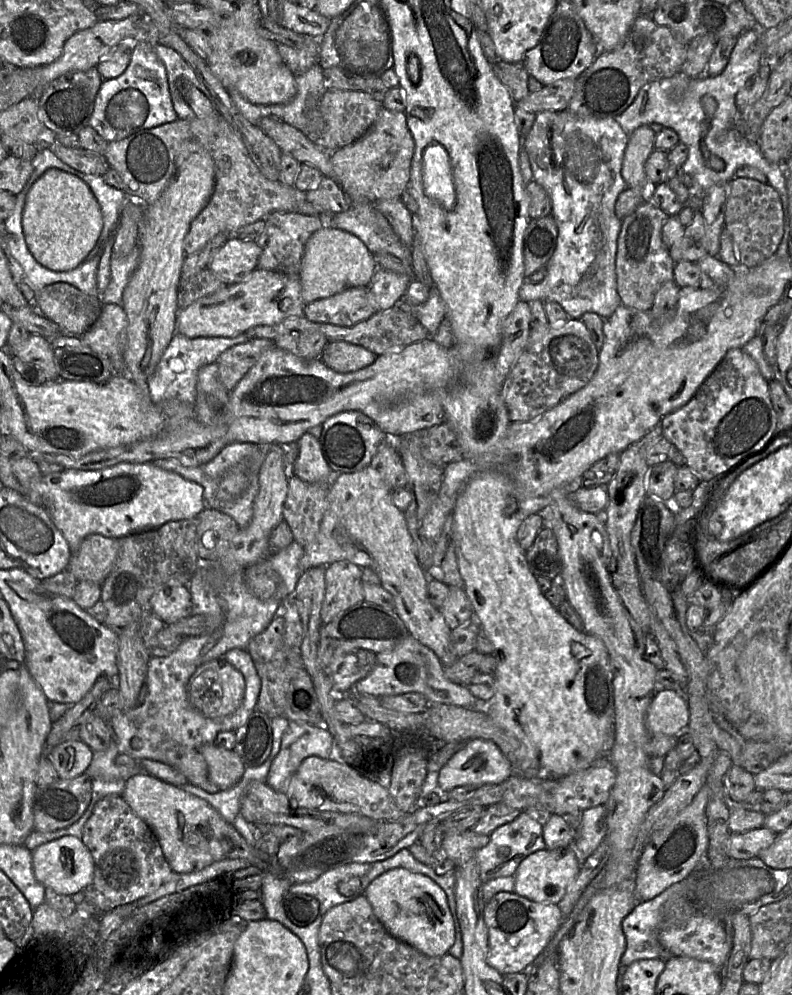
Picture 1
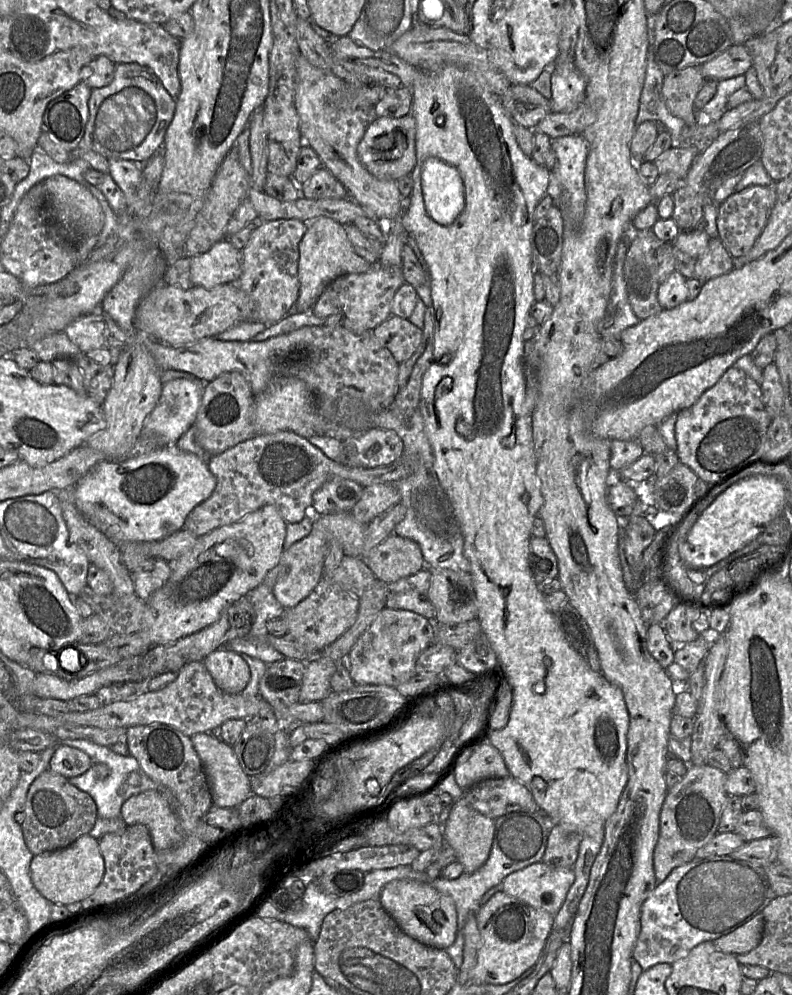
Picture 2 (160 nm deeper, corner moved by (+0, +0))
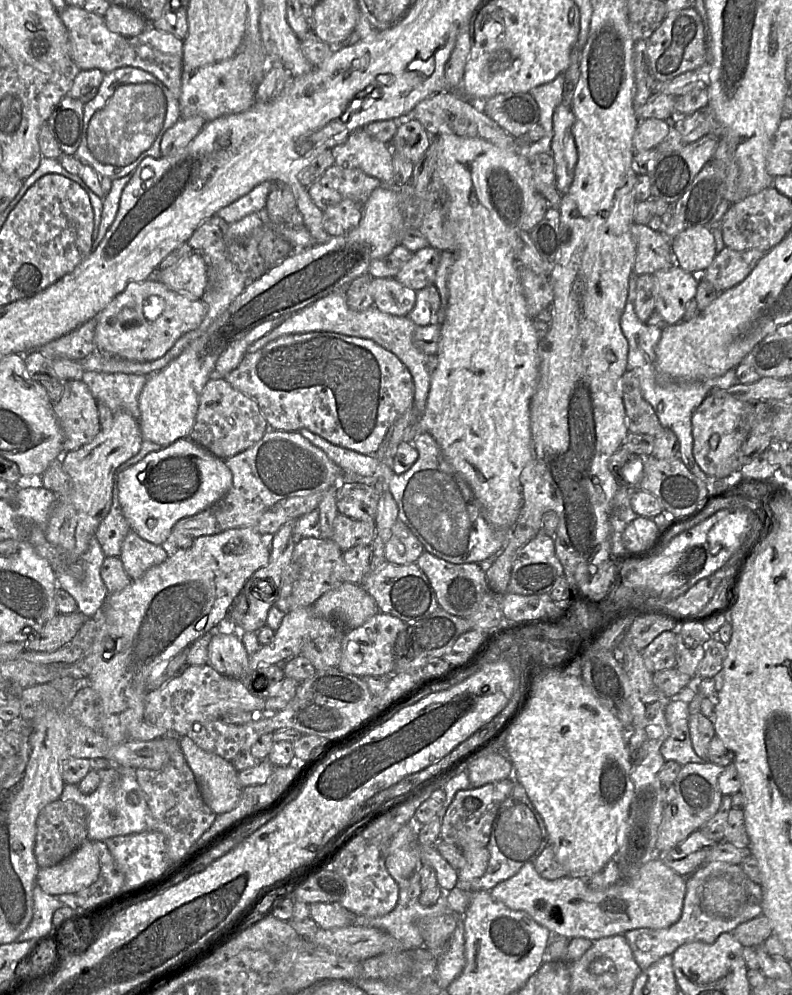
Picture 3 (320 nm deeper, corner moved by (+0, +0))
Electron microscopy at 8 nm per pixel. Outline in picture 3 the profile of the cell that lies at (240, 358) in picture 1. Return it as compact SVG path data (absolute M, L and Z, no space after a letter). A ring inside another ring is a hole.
M212 377L199 397L196 420L188 438L226 460L252 447L268 430L270 427L255 400L232 387L225 379Z

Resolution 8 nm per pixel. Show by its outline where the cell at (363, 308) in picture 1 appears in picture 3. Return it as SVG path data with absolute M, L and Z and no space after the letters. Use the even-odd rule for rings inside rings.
M433 247L422 248L413 253L394 278L415 291L433 285L440 259L439 250Z

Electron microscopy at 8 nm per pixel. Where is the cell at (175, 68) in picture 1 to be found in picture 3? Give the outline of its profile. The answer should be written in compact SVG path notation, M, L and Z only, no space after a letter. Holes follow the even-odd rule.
M67 5L58 11L67 29L70 56L80 70L99 69L104 73L122 67L135 67L147 71L160 80L177 99L181 95L183 68L183 40L149 25L141 34L125 37L111 32L104 16L87 12L83 7Z

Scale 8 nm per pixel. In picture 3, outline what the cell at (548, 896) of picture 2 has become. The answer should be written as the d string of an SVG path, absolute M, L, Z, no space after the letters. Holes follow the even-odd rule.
M653 859L643 865L633 877L622 879L621 882L605 889L594 890L588 886L587 879L579 877L544 879L537 873L533 863L527 863L514 876L497 884L490 893L496 901L508 908L525 912L539 925L547 928L552 935L568 939L587 938L595 941L609 936L624 935L632 929L661 929L676 923L682 913L686 878L669 868L662 860Z

